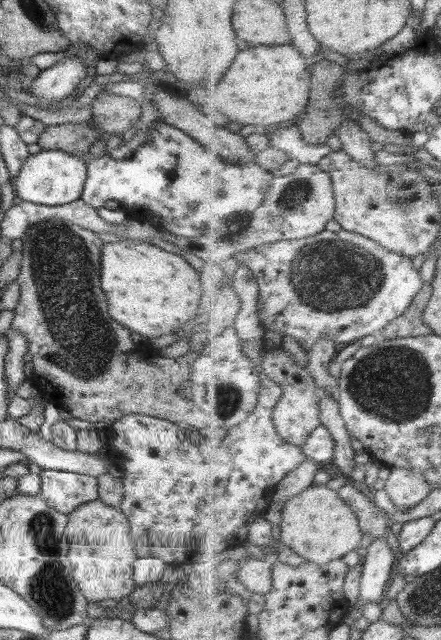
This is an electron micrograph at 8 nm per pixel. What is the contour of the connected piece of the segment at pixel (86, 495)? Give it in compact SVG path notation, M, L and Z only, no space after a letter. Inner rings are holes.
M41 470L41 496L45 503L67 515L79 504L98 499L96 477L63 470Z

